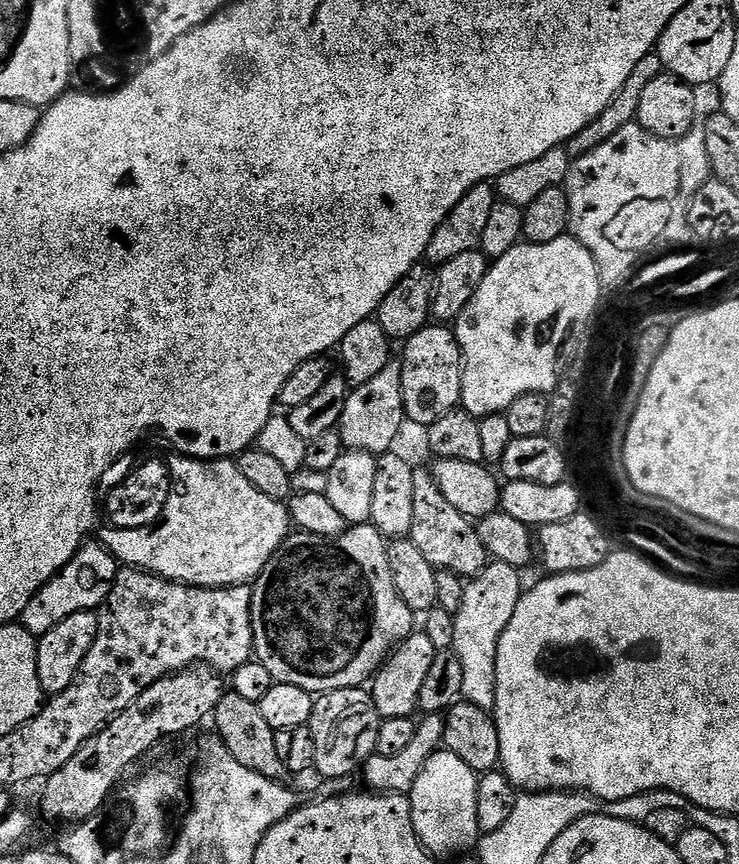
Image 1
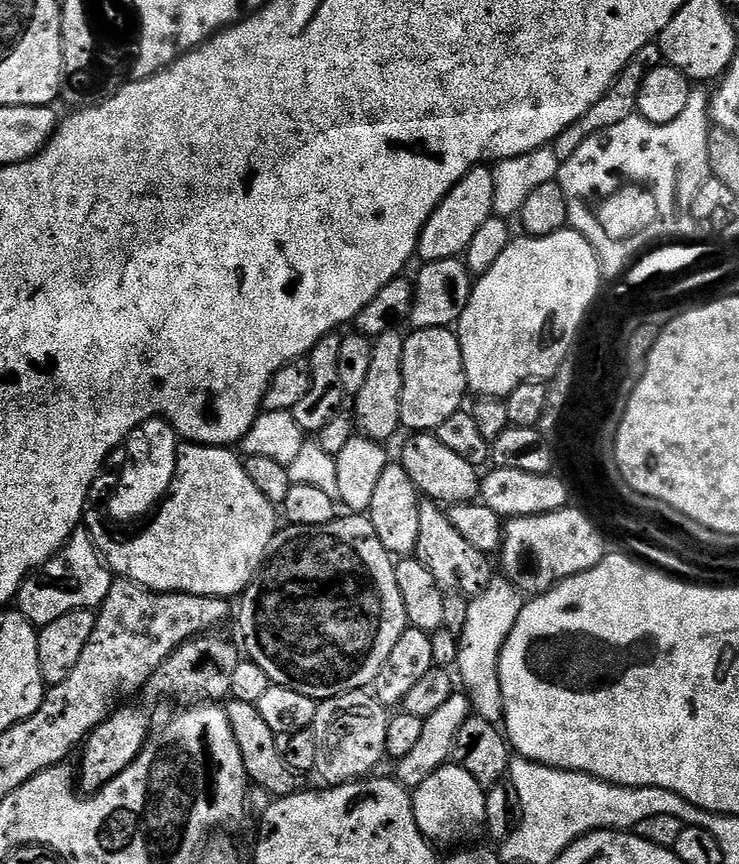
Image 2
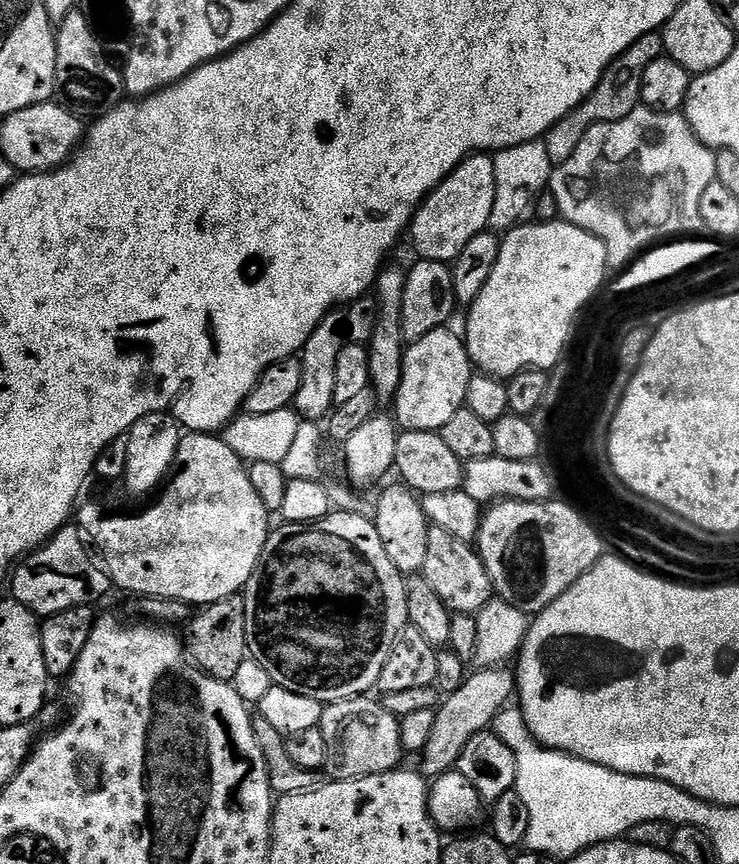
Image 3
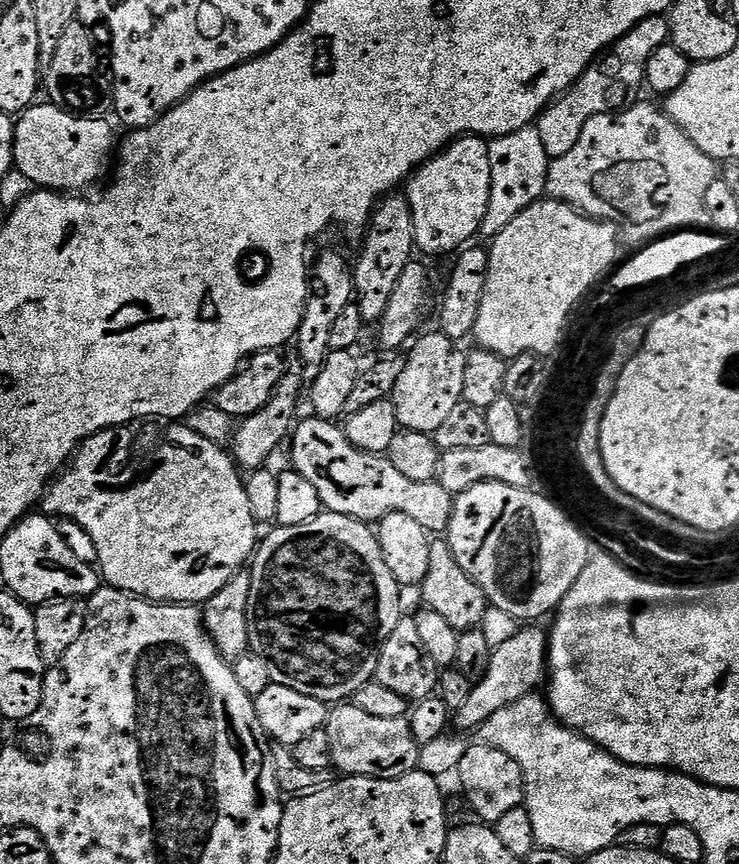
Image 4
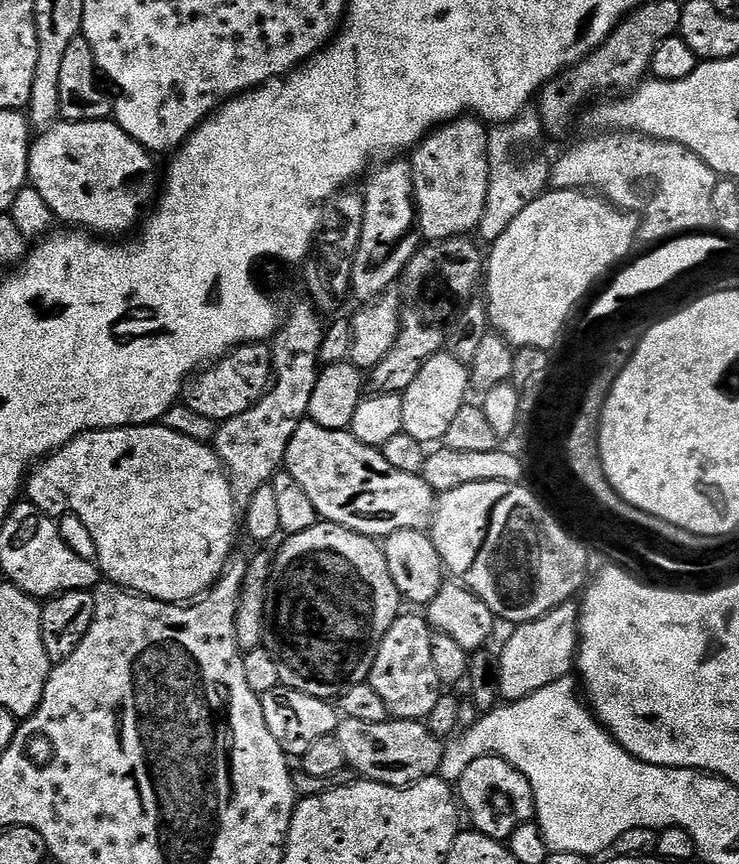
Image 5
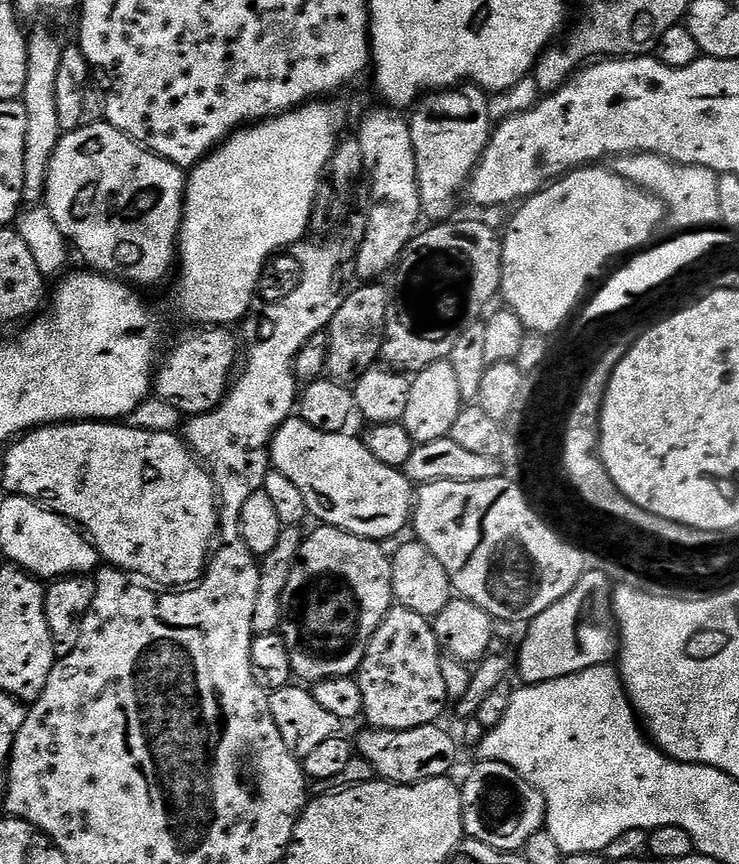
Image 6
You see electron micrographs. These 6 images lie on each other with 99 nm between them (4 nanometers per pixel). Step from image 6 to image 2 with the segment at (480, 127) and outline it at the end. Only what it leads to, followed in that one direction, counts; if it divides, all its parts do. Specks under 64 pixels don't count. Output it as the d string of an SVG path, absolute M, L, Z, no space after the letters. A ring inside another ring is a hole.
M481 166L472 168L446 194L440 205L430 216L422 234L420 235L420 247L418 256L424 262L438 262L439 260L454 260L463 257L468 251L470 242L474 242L474 234L484 225L492 215L494 206L494 174L492 168Z

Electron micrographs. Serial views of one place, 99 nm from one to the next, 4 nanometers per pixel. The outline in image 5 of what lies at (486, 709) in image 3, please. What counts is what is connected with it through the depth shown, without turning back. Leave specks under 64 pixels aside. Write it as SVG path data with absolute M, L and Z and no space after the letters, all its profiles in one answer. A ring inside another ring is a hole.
M575 603L559 604L542 618L516 625L514 636L498 652L500 695L505 701L521 700L542 686L569 675L578 660L580 610Z

